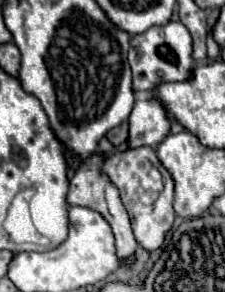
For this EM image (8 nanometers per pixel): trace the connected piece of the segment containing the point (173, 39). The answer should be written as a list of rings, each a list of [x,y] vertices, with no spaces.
[[[170,21],[162,27],[150,27],[148,31],[130,39],[128,63],[132,69],[134,91],[156,91],[162,83],[188,81],[192,77],[192,35],[180,21]]]

